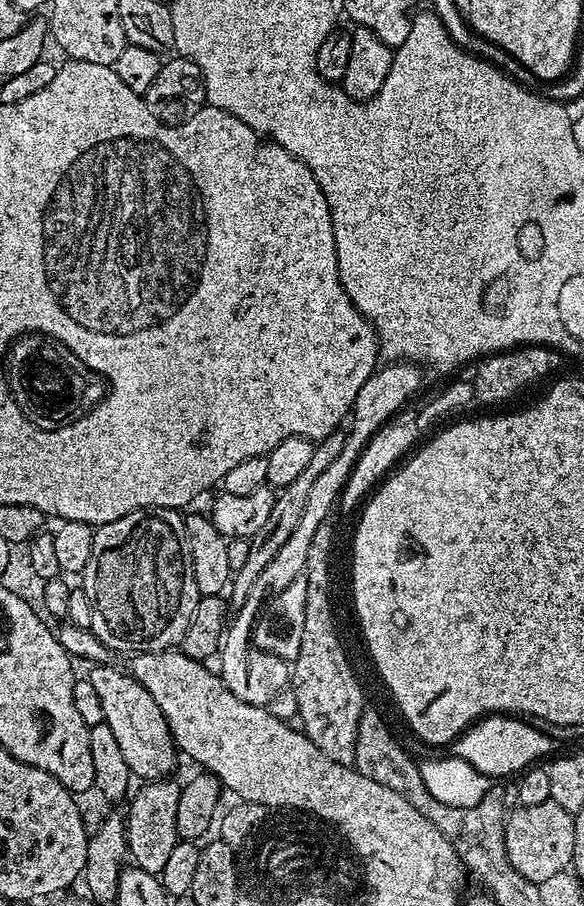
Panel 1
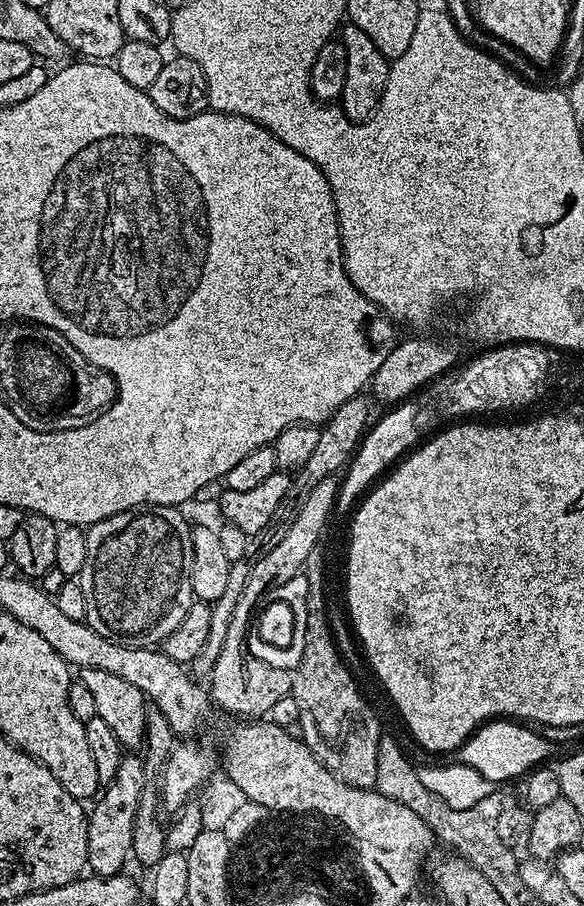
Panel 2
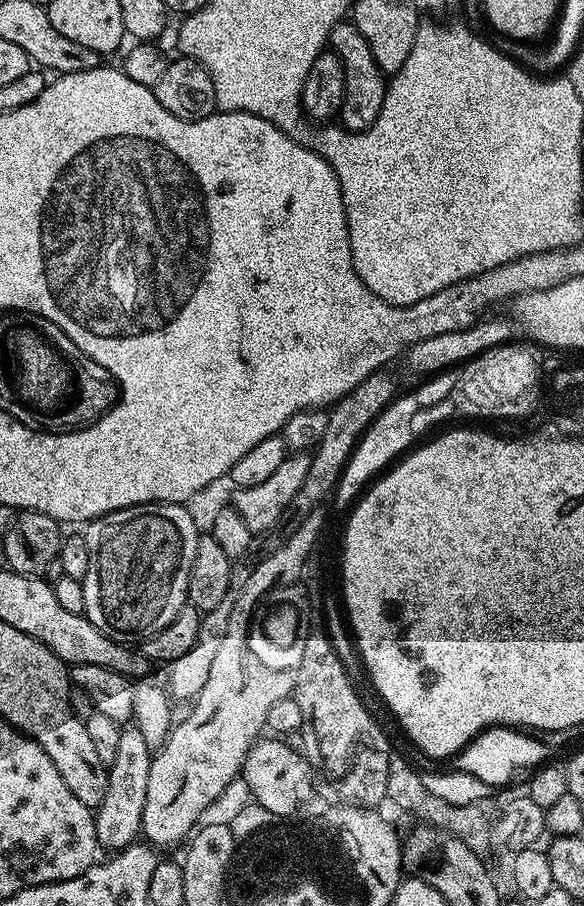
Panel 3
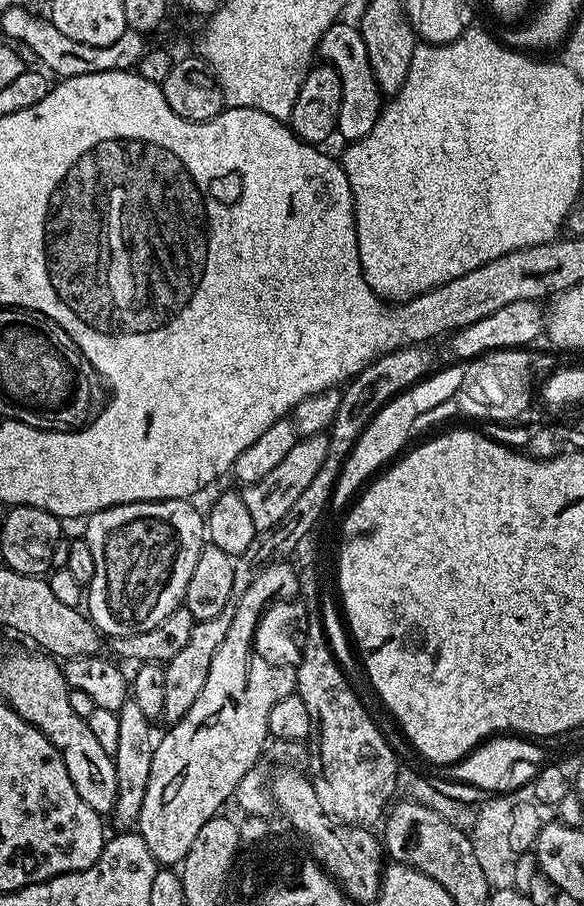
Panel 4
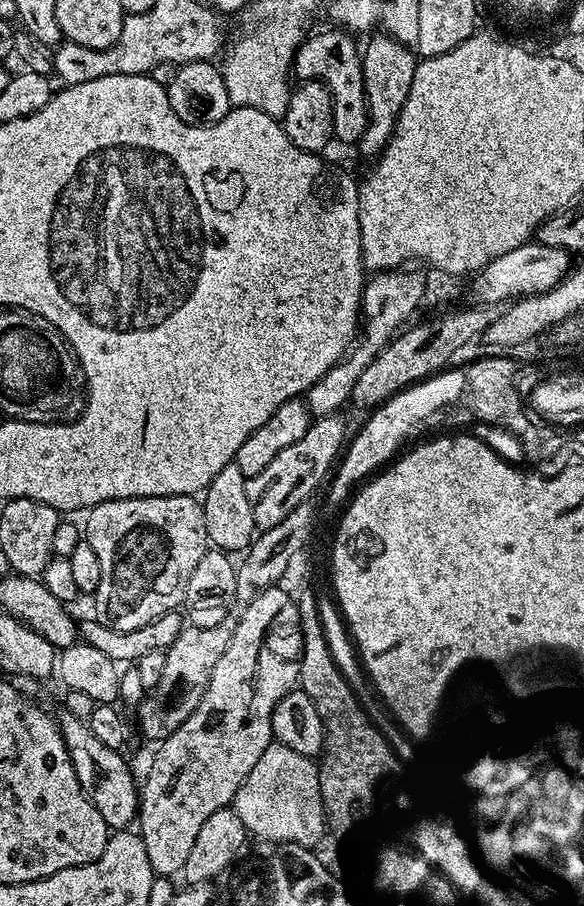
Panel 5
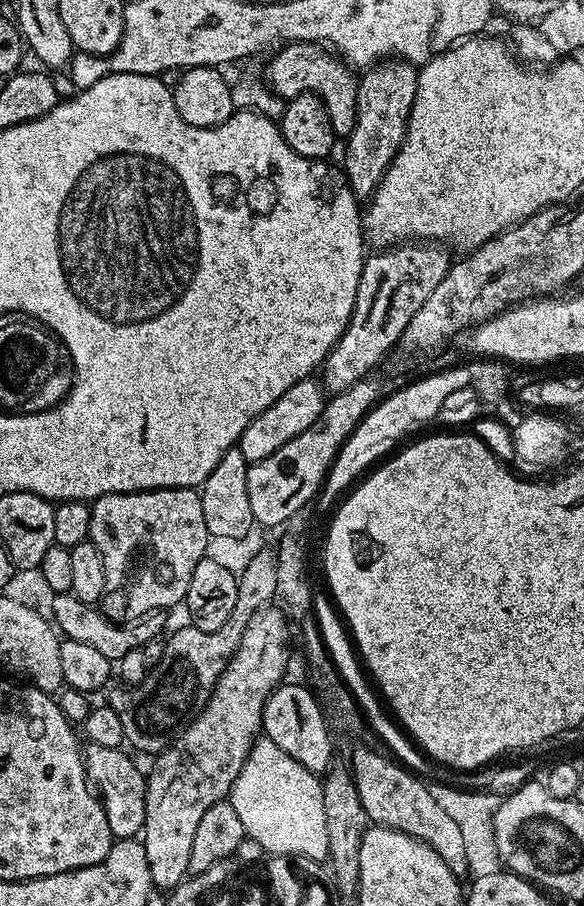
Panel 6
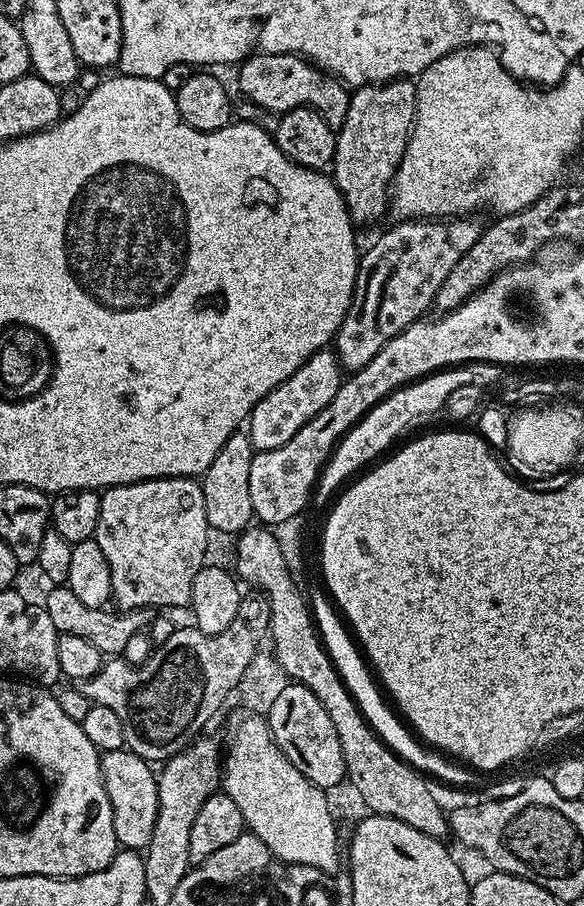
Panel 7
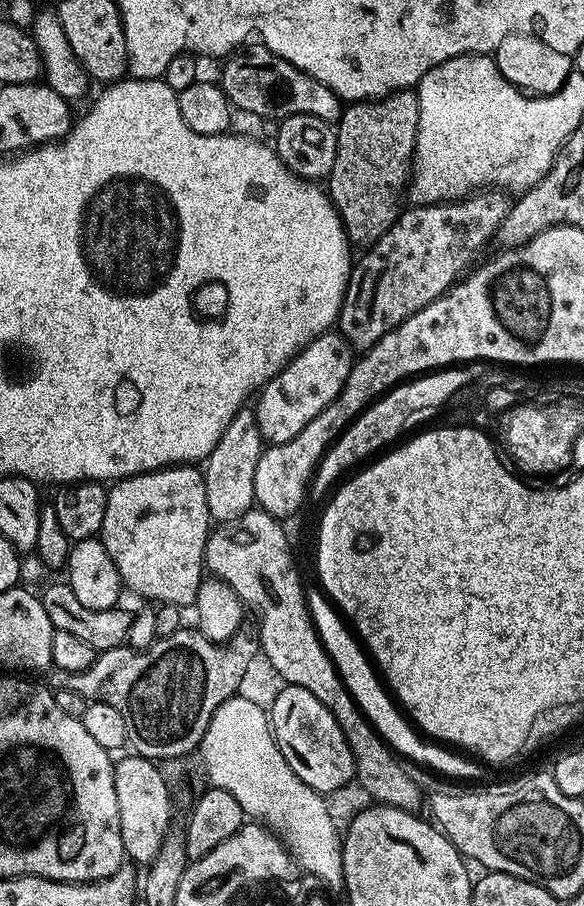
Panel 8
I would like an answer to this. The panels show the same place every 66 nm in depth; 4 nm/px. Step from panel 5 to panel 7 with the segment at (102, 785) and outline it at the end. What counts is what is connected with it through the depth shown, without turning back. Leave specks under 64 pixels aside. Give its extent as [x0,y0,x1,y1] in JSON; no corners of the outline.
[100,747,158,850]

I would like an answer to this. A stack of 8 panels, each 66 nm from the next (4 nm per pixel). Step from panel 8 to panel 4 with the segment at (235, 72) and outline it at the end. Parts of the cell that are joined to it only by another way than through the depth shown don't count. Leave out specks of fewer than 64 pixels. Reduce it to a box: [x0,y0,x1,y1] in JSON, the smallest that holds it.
[318,22,382,142]

